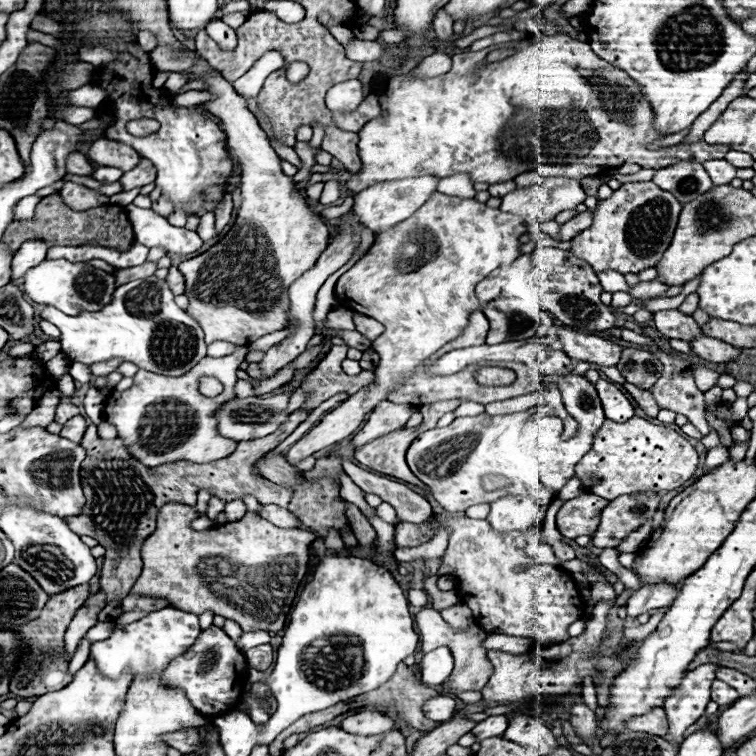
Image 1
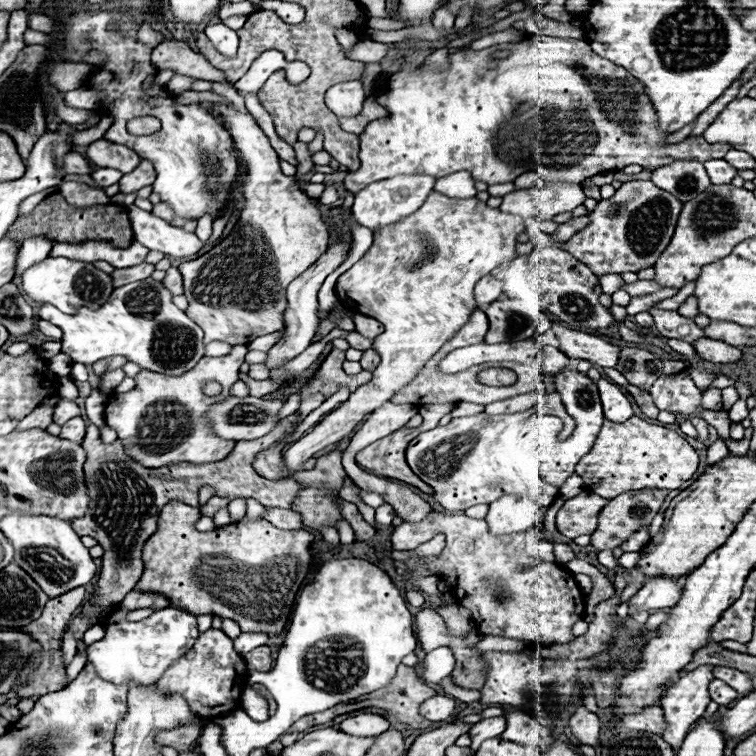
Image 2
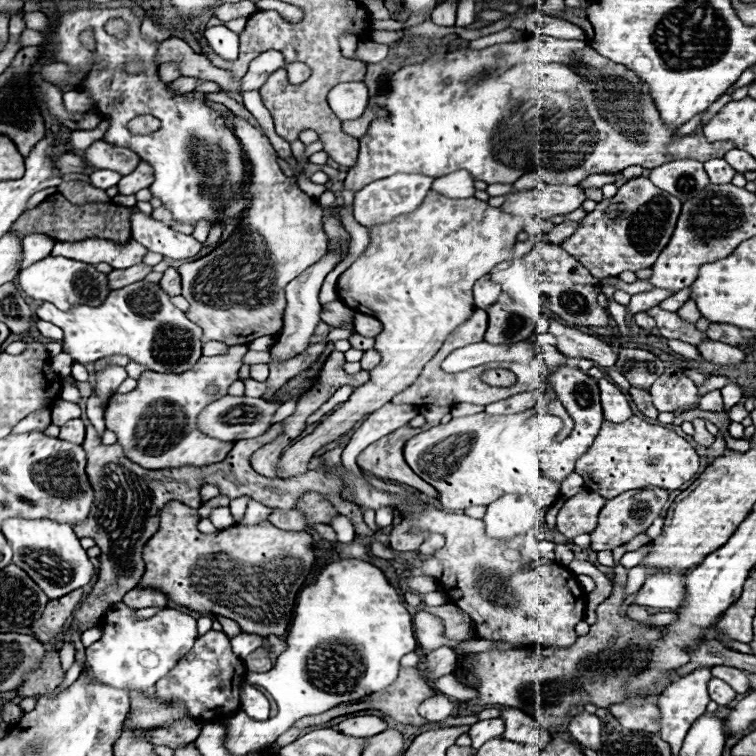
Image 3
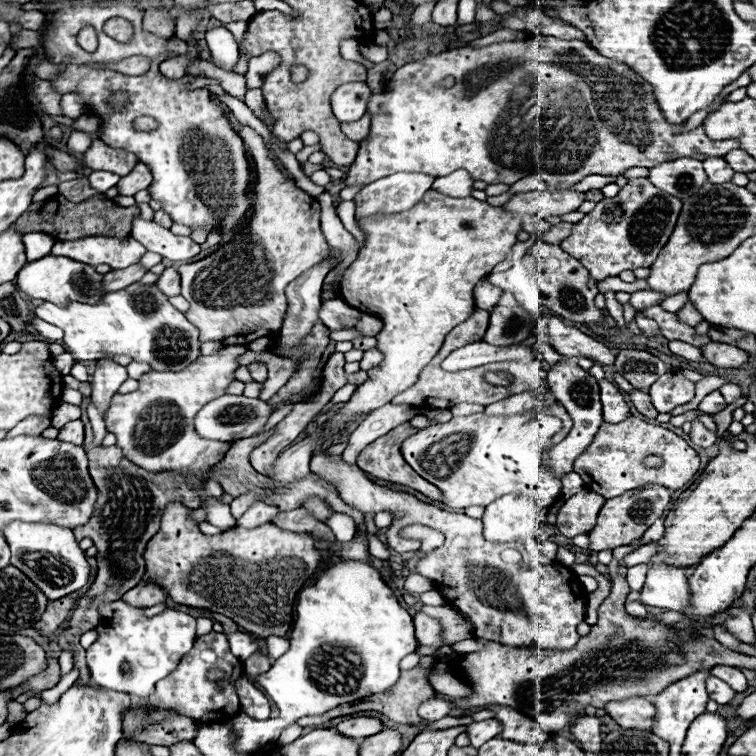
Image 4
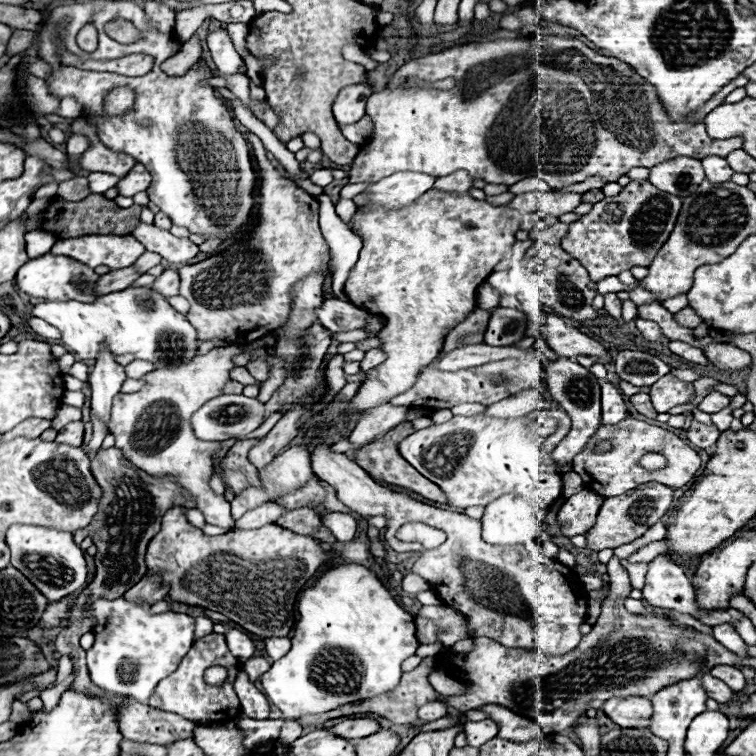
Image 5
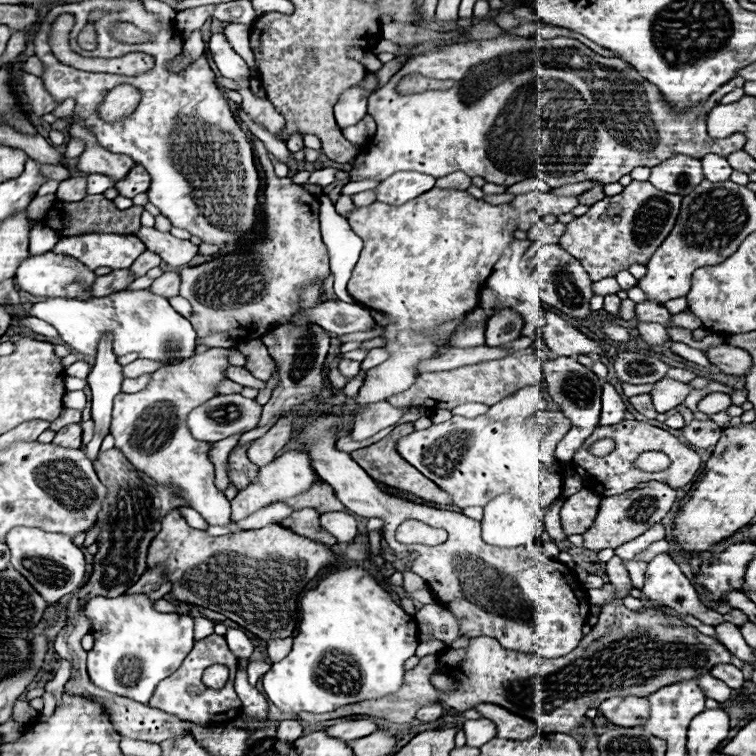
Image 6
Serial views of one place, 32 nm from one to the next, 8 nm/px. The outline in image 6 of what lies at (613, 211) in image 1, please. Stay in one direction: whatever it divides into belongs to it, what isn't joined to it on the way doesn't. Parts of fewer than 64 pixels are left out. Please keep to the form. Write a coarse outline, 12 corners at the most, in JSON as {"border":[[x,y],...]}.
{"border":[[634,180],[558,244],[592,282],[648,262],[682,196]]}

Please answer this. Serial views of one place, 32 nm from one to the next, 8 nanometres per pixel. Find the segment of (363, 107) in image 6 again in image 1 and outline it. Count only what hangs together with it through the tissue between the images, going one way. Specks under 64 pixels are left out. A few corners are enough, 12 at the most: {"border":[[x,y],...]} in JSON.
{"border":[[358,80],[326,92],[326,106],[342,114],[358,110],[364,92]]}

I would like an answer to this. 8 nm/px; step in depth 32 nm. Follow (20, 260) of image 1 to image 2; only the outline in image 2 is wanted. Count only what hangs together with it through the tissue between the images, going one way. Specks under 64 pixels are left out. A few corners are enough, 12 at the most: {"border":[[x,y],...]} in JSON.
{"border":[[40,236],[26,238],[20,246],[16,276],[24,268],[48,258],[52,242]]}

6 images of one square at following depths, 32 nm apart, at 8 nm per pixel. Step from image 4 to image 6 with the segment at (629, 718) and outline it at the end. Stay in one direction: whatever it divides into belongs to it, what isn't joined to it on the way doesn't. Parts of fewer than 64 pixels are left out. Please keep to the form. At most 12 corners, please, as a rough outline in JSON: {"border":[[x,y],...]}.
{"border":[[616,696],[598,712],[622,728],[640,726],[648,716],[642,696]]}

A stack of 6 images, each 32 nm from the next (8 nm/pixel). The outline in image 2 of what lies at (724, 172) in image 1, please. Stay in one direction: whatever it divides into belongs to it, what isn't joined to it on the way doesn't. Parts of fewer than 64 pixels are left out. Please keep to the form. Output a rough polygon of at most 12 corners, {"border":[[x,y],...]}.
{"border":[[722,158],[704,162],[712,184],[730,184],[738,170]]}

